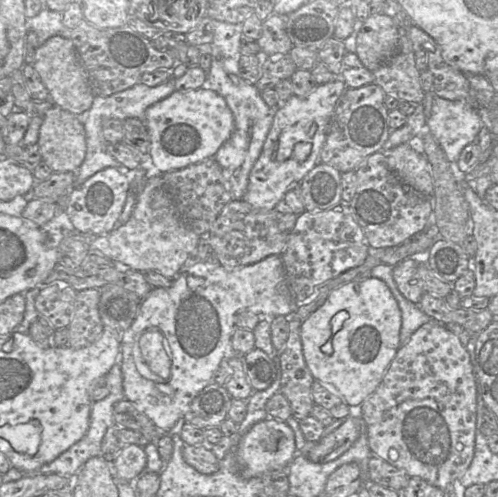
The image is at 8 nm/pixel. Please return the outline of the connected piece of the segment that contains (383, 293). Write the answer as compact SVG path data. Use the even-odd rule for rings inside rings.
M369 277L346 283L332 290L324 304L301 326L300 337L307 367L316 381L332 389L351 409L358 409L381 383L399 349L401 323L399 305L384 281ZM327 342L332 348L329 355L321 351L321 347Z

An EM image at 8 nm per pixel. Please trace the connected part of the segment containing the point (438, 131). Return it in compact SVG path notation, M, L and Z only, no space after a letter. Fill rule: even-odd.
M438 96L426 121L426 131L437 140L451 163L458 161L466 145L477 141L482 127L478 111L468 101L450 101Z

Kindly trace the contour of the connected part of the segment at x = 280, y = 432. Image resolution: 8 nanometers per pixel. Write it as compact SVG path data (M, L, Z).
M267 418L256 424L241 438L236 446L239 472L245 479L262 477L266 472L286 469L296 455L295 435L284 421Z

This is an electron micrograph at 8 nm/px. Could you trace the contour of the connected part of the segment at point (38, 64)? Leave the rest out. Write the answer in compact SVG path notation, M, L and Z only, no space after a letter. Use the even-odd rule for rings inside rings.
M58 35L48 38L37 49L33 67L39 74L55 106L73 115L81 115L89 111L95 95L89 86L86 72L71 39Z

